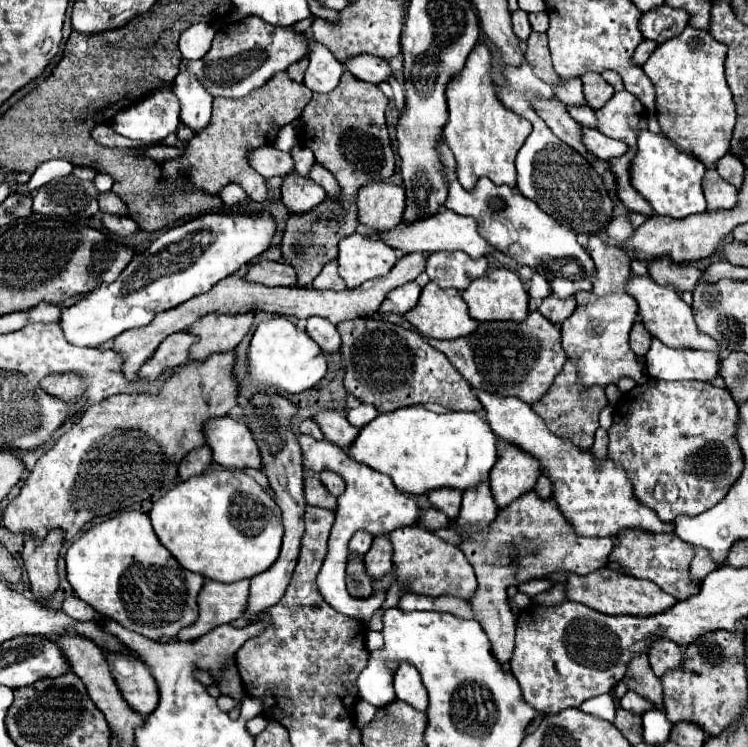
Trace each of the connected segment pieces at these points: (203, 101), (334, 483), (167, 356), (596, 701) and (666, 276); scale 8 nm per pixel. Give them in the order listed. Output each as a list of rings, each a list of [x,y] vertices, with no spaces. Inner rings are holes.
[[[181,71],[173,83],[173,91],[181,101],[181,121],[195,133],[203,131],[205,125],[211,121],[211,101],[213,101],[207,89],[197,83],[199,81],[189,71]]]
[[[323,471],[319,476],[321,483],[323,483],[323,485],[329,489],[329,493],[333,493],[335,497],[339,497],[339,495],[345,491],[345,481],[336,473]]]
[[[179,331],[175,335],[169,335],[157,347],[153,357],[149,361],[145,361],[143,369],[139,369],[139,379],[141,377],[143,377],[143,381],[157,379],[163,375],[165,369],[175,369],[175,367],[183,365],[189,357],[189,349],[195,341],[197,341],[197,337],[187,331]]]
[[[599,695],[581,703],[579,709],[587,715],[599,717],[599,719],[613,721],[615,719],[615,704],[611,695]]]
[[[659,257],[647,265],[649,275],[659,285],[673,285],[677,291],[693,291],[701,279],[701,271],[693,265],[679,265],[669,257]]]

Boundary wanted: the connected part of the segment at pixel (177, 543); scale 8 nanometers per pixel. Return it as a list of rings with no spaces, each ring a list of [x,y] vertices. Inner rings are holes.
[[[219,469],[191,477],[167,491],[149,511],[157,539],[187,571],[233,583],[251,579],[277,561],[283,525],[273,497],[243,471]]]

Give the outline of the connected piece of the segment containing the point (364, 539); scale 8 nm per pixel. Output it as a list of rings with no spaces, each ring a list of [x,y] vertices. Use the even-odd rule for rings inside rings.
[[[357,531],[357,533],[351,537],[351,541],[349,541],[349,551],[363,555],[363,553],[367,553],[367,549],[371,547],[371,541],[373,541],[373,535],[371,535],[371,533],[367,533],[367,531]]]

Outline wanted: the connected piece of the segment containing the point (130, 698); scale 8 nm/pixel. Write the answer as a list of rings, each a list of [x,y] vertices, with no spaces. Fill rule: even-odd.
[[[105,653],[105,659],[111,667],[111,675],[133,711],[141,715],[149,715],[159,701],[157,683],[151,677],[151,671],[133,655],[123,653]]]

